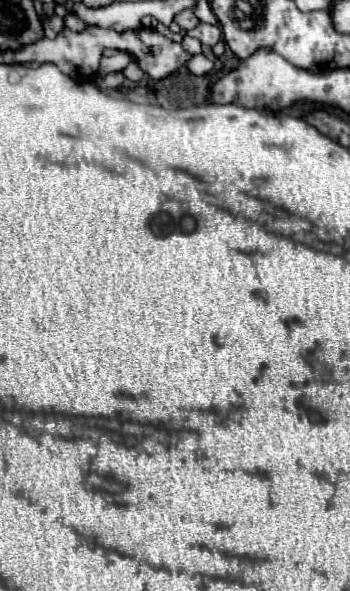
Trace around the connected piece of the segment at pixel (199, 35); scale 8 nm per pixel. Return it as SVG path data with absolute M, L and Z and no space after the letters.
M201 23L197 29L189 31L187 35L199 39L203 45L213 47L217 41L221 41L221 29L217 25L209 25L209 23Z

